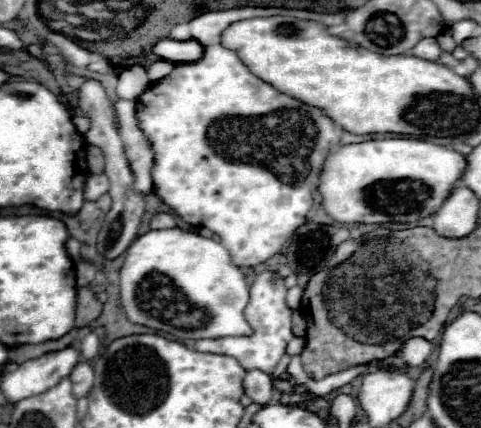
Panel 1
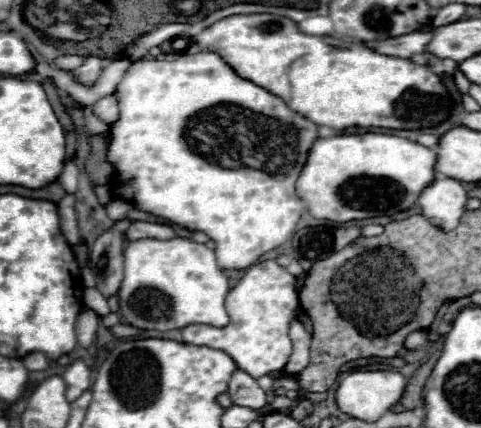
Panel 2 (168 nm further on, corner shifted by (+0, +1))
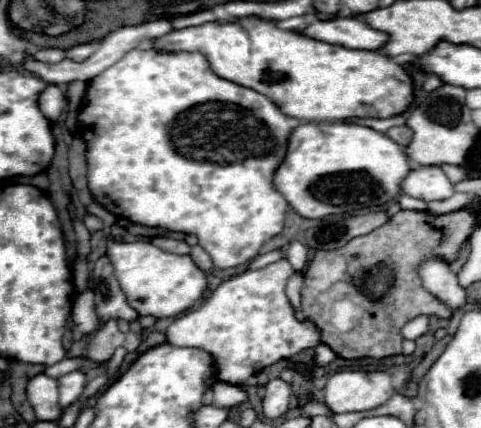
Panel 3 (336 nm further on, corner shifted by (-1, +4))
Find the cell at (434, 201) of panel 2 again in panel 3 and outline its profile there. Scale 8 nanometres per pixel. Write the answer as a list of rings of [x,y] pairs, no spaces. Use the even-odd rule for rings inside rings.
[[[439,165],[411,169],[407,173],[407,179],[403,179],[401,191],[409,197],[415,197],[427,203],[437,199],[447,199],[455,193],[453,183],[447,179],[447,175]]]

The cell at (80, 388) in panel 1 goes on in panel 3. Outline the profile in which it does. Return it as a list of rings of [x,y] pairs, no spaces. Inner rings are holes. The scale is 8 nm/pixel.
[[[71,371],[63,377],[59,377],[57,383],[59,383],[59,407],[65,409],[81,397],[81,393],[85,389],[85,375],[81,371]]]

